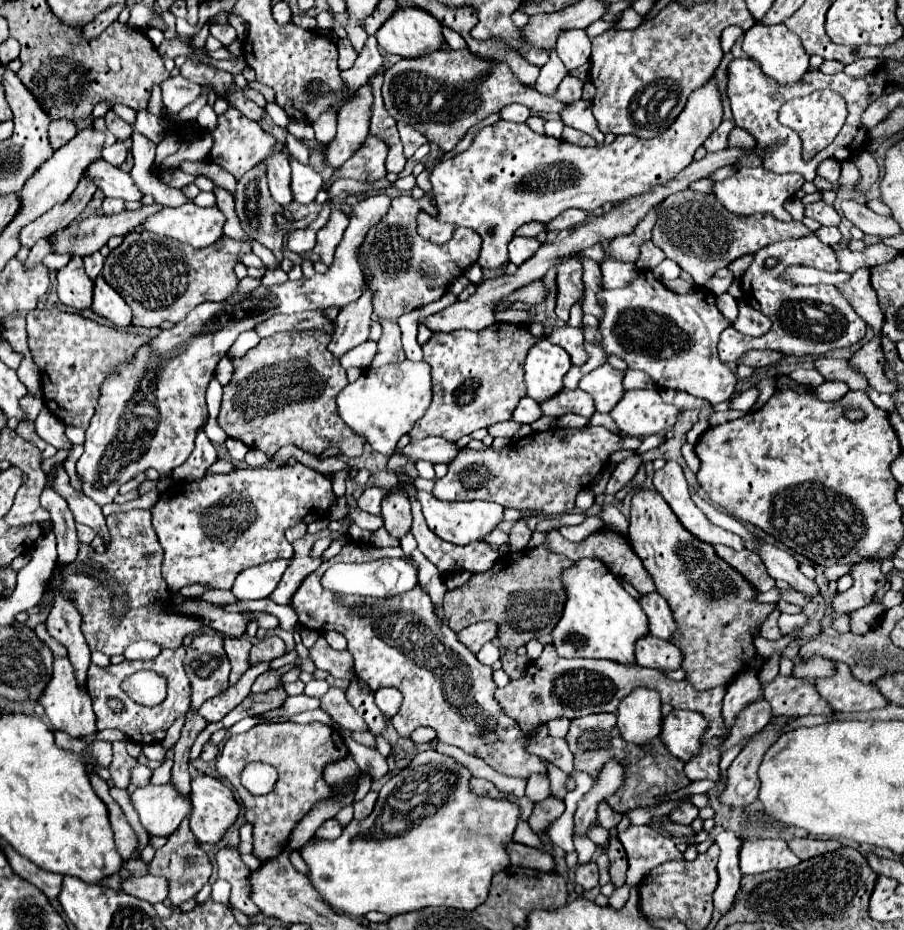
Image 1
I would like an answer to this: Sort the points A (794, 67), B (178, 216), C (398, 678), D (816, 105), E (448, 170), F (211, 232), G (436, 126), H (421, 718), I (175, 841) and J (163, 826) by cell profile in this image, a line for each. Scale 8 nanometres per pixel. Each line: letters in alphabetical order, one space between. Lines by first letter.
A
B F
C H
D
E
G
I
J

